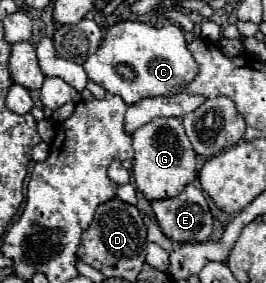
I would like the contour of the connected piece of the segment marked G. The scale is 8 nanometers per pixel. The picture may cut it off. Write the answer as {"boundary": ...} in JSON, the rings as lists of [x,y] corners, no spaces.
{"boundary":[[[158,117],[134,133],[134,181],[136,189],[152,203],[170,199],[196,179],[196,153],[176,117]]]}

